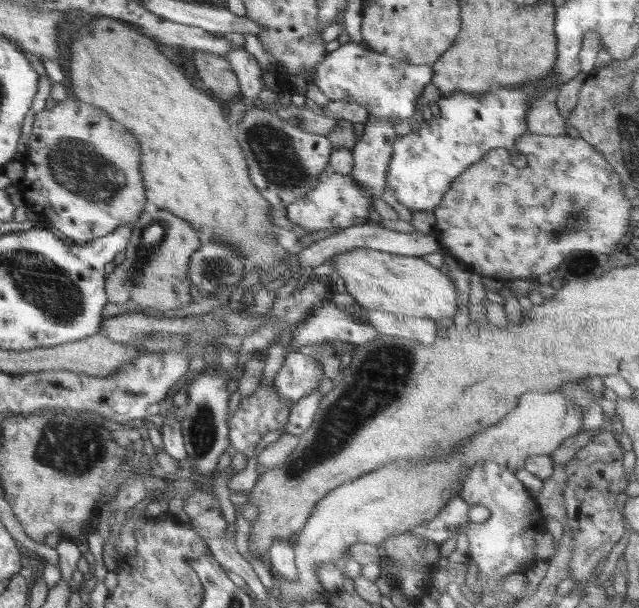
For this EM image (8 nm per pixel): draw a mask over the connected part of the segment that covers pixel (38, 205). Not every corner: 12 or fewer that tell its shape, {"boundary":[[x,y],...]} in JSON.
{"boundary":[[93,105],[36,113],[18,192],[85,245],[151,204],[139,141]]}

